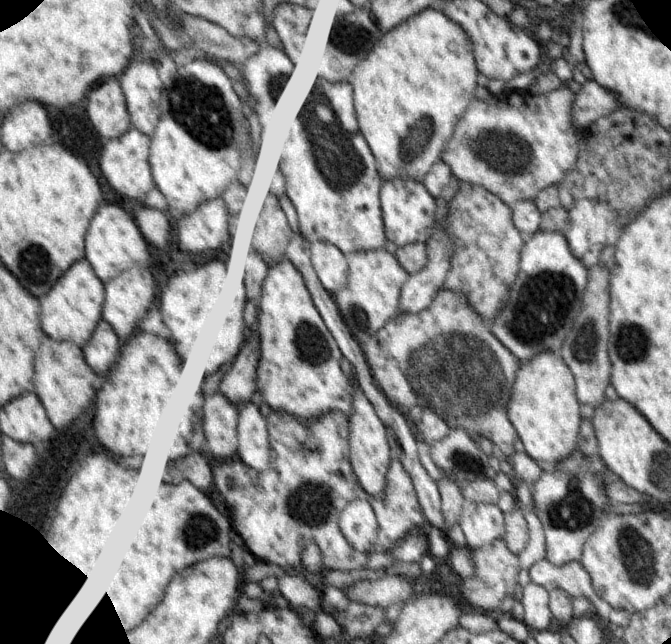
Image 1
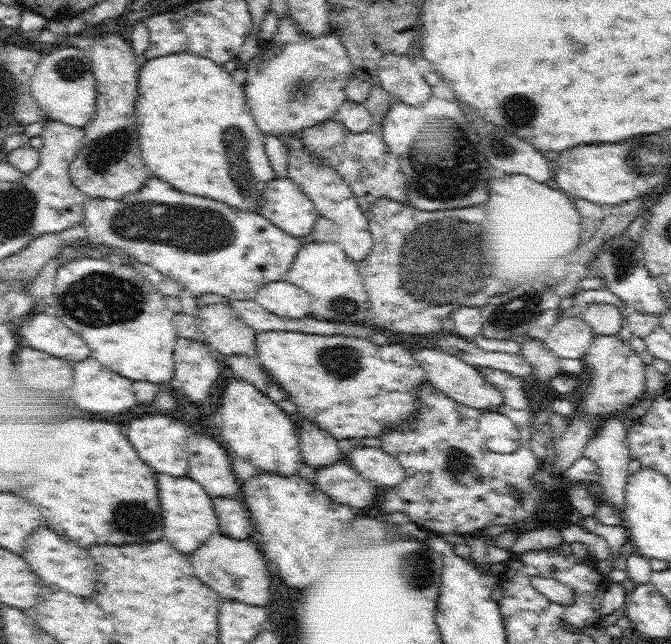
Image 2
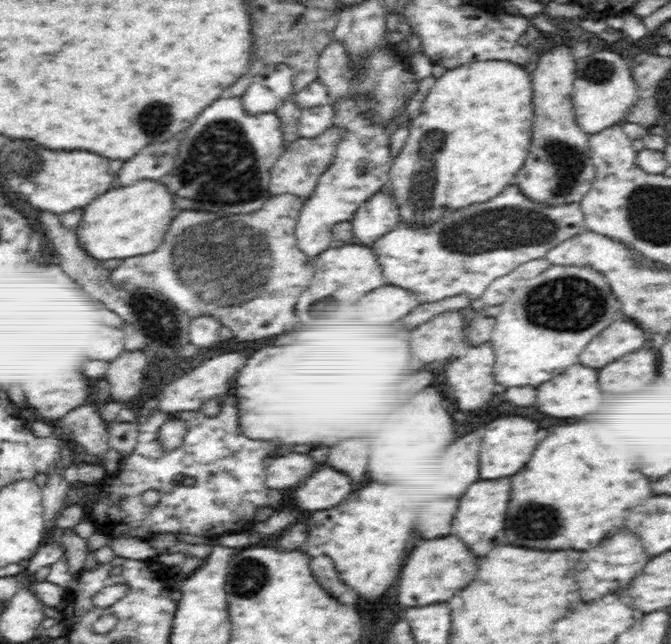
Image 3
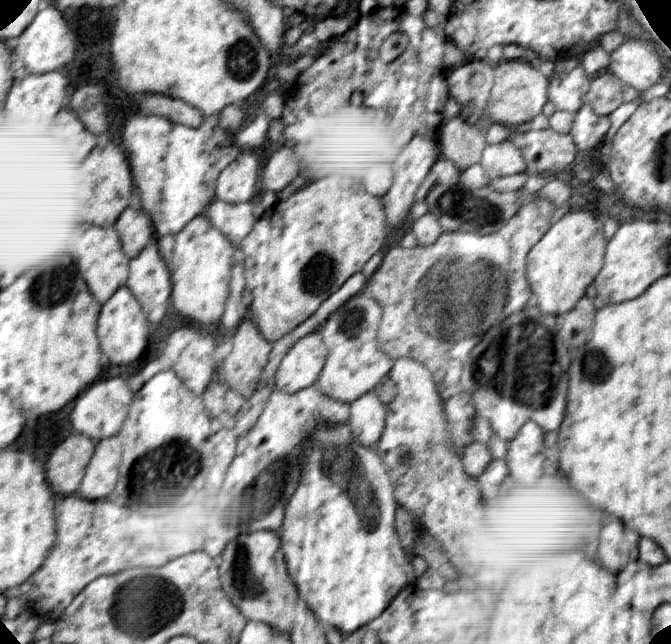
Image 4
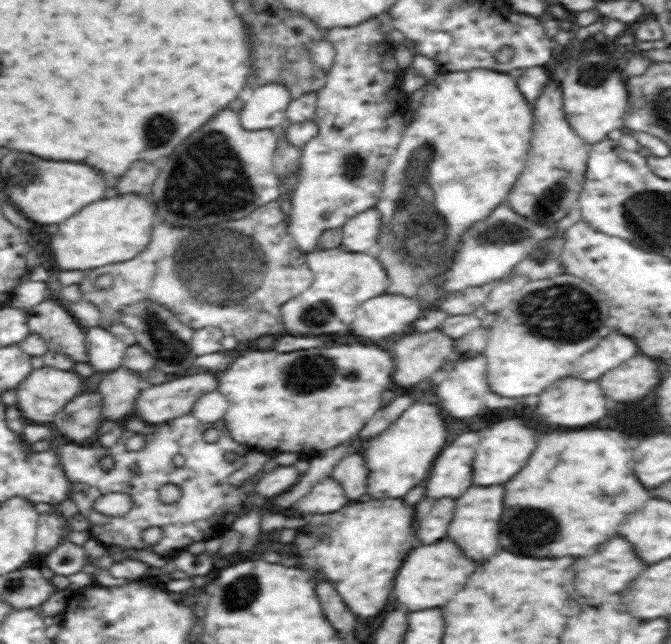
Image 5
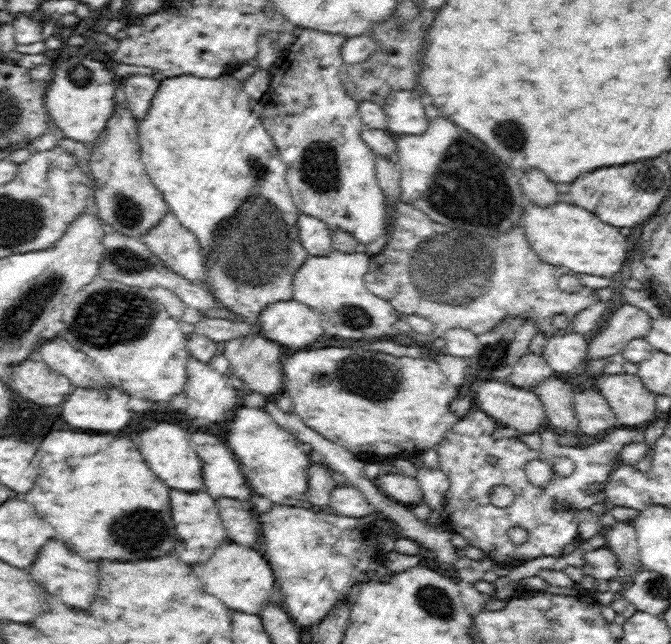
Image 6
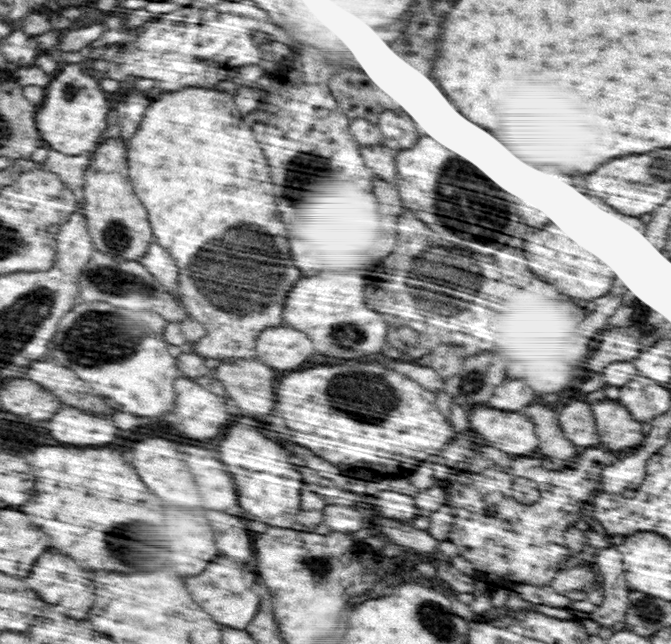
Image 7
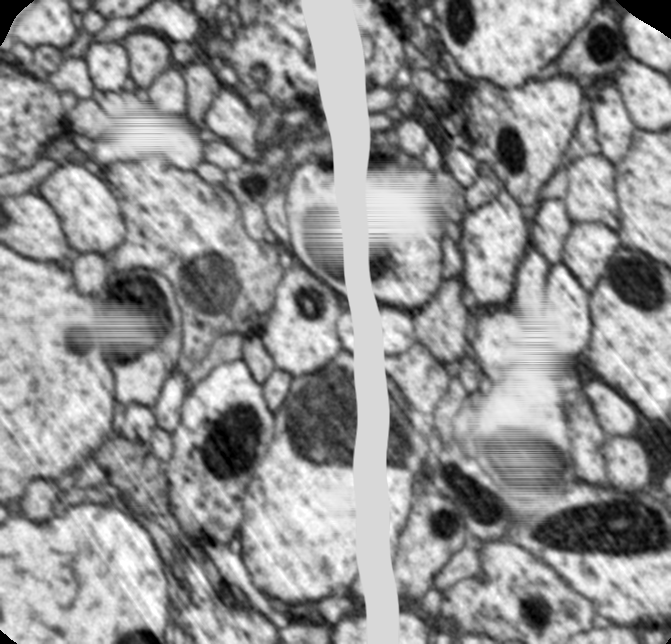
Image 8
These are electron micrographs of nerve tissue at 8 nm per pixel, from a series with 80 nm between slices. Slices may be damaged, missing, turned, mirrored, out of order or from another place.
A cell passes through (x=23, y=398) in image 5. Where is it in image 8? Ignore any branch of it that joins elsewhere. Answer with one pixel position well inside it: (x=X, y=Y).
(x=148, y=55)

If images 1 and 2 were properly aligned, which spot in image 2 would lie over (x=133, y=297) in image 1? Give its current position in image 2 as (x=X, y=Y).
(x=209, y=460)

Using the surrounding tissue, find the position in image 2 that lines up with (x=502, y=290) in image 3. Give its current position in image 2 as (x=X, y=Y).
(x=168, y=290)

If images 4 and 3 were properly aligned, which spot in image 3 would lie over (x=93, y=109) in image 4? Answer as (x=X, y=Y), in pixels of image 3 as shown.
(x=392, y=639)

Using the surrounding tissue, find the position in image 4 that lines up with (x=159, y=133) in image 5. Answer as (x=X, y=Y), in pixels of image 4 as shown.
(x=589, y=361)

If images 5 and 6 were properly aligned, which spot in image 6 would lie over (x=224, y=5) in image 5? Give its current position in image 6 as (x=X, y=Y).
(x=446, y=5)

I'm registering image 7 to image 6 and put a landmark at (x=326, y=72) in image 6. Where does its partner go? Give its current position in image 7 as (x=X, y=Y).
(x=319, y=80)

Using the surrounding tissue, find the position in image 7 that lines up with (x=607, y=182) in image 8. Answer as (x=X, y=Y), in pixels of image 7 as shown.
(x=217, y=611)

